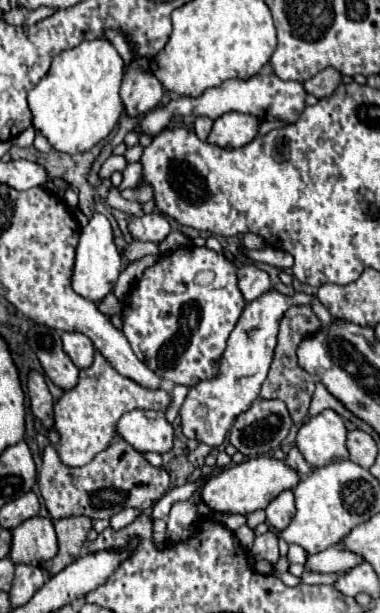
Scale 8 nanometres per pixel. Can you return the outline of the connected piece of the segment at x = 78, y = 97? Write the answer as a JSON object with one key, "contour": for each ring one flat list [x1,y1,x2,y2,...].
{"contour":[[90,40,82,42,80,46,58,54,52,60,48,74,28,92,28,106,32,112,32,126,50,142,50,146,58,152,66,154,80,154,88,152,92,146,102,142,118,124,122,116,122,102,120,102,120,84,126,72,124,60,116,52,116,48,108,40]]}

